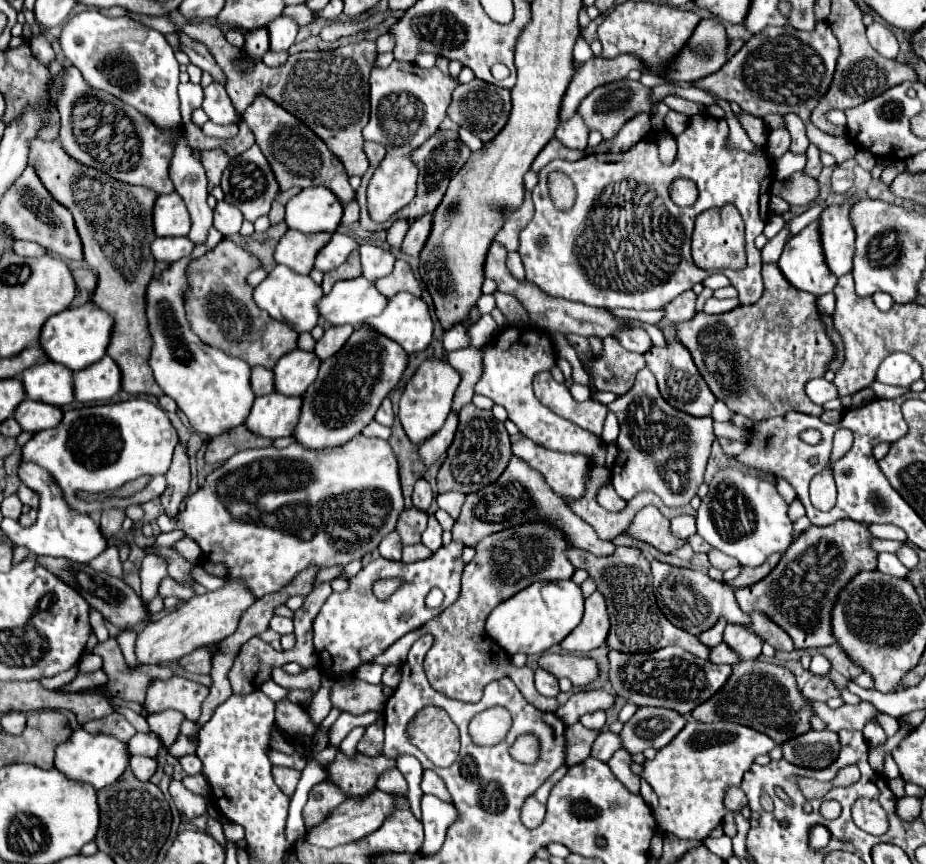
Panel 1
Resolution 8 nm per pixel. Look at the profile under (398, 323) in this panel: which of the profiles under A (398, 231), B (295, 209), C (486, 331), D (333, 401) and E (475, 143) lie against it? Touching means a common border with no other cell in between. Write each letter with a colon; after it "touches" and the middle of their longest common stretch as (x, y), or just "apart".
A: apart
B: apart
C: apart
D: touches (386, 337)
E: apart

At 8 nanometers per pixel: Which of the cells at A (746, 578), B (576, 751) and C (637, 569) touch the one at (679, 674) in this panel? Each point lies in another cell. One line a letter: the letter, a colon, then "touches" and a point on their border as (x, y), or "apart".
A: apart
B: apart
C: touches (658, 649)

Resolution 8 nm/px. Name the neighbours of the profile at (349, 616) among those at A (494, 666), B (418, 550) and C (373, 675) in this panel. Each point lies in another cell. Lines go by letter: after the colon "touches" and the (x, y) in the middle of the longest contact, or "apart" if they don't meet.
A: touches (428, 621)
B: touches (417, 561)
C: touches (362, 665)

